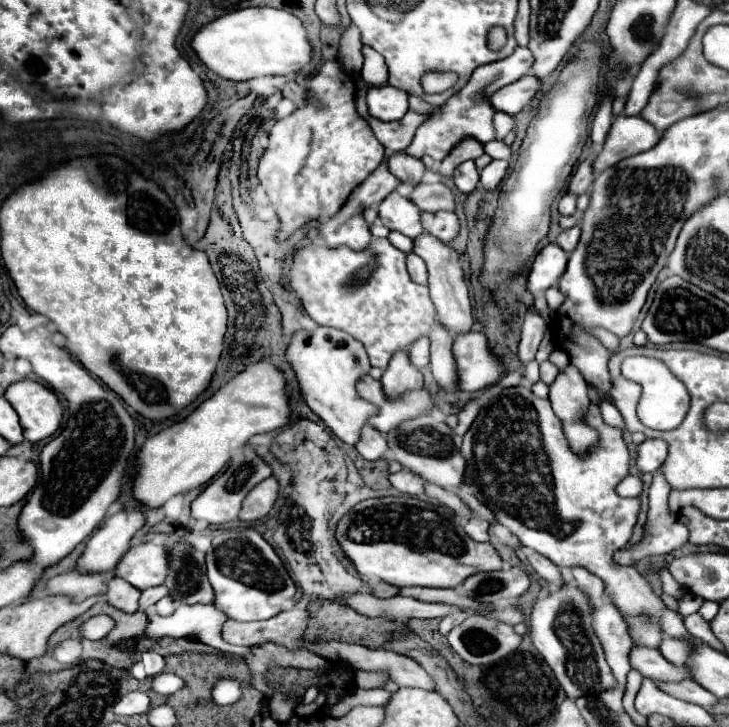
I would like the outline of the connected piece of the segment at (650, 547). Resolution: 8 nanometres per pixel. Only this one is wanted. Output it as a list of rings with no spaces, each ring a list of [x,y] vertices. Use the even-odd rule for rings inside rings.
[[[661,469],[653,475],[651,489],[649,489],[649,537],[645,537],[639,545],[633,545],[631,549],[621,549],[616,551],[613,555],[613,560],[619,565],[635,565],[637,561],[645,559],[647,555],[667,555],[679,547],[683,547],[687,541],[689,541],[689,531],[685,525],[681,525],[677,521],[675,515],[669,513],[669,507],[667,507],[667,497],[671,493],[671,485],[665,481]]]

